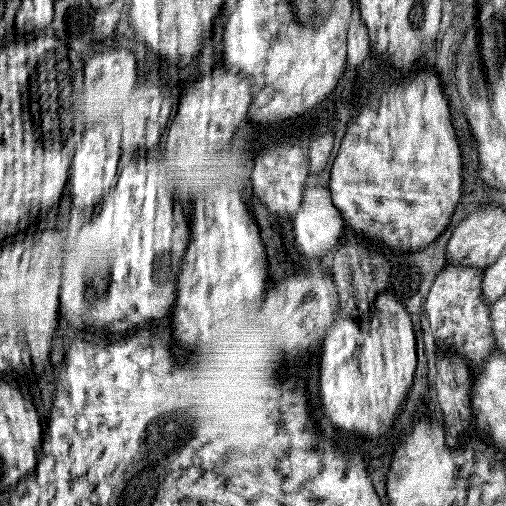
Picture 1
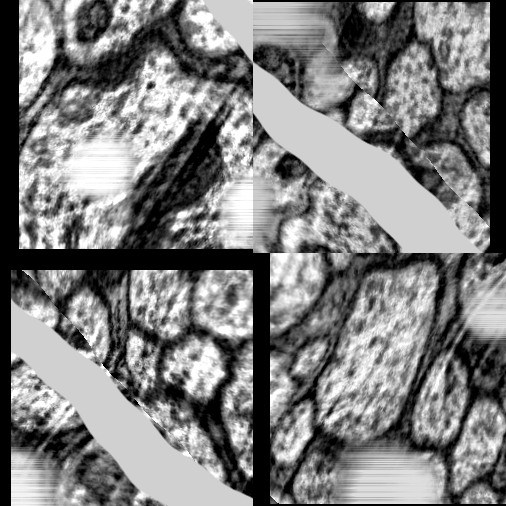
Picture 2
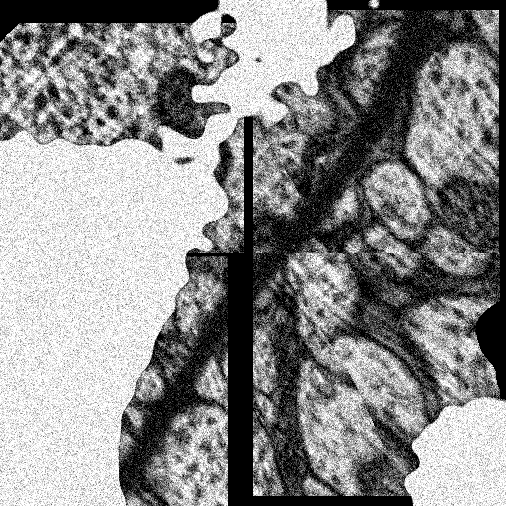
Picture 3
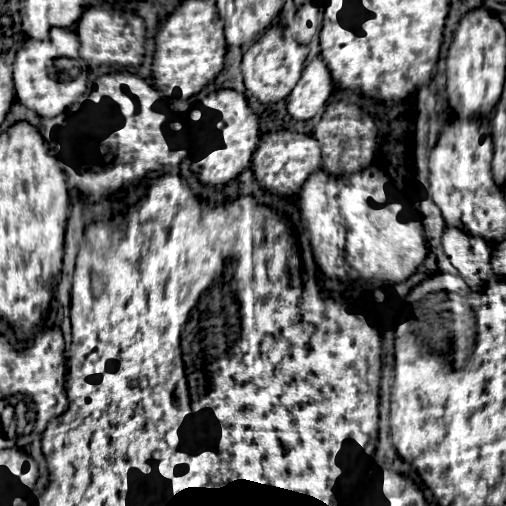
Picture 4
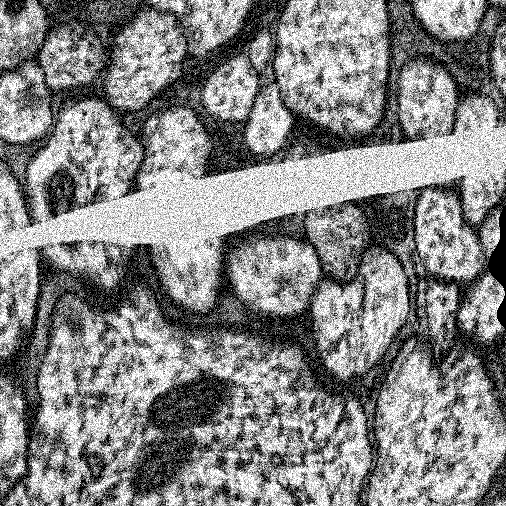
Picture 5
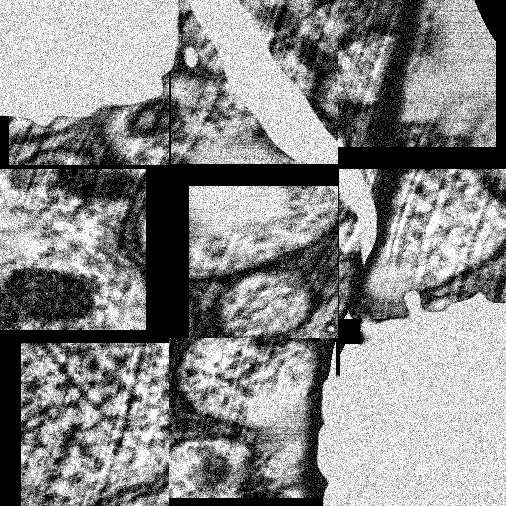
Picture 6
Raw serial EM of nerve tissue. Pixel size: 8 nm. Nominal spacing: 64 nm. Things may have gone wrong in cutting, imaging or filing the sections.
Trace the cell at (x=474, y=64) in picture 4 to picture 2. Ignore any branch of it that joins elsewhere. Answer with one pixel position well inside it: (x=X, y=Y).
(x=441, y=401)

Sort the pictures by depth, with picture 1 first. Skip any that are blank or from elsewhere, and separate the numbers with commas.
1, 3, 5, 6, 2, 4

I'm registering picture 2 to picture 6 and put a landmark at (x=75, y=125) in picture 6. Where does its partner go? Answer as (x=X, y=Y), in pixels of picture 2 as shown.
(x=42, y=89)

